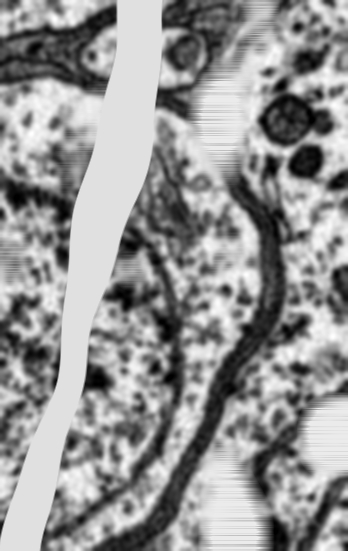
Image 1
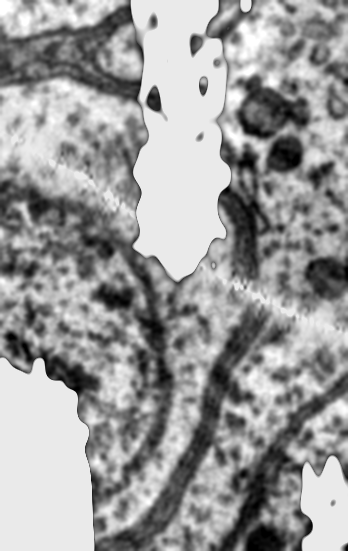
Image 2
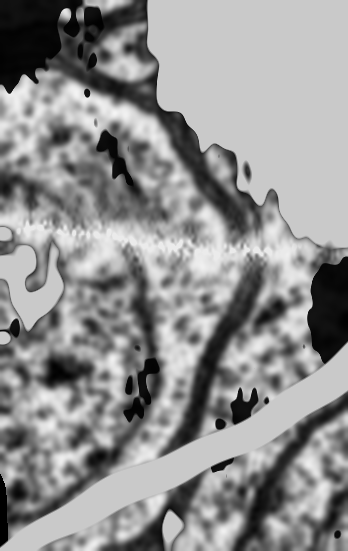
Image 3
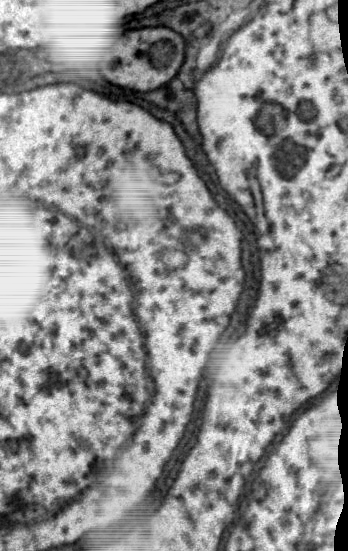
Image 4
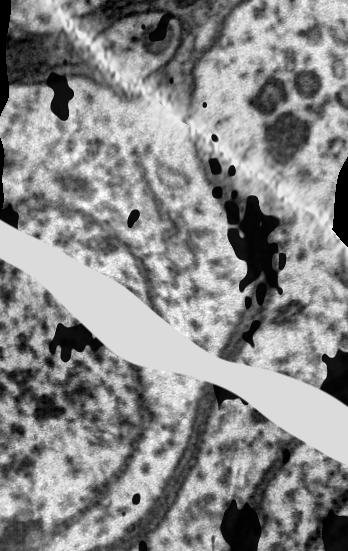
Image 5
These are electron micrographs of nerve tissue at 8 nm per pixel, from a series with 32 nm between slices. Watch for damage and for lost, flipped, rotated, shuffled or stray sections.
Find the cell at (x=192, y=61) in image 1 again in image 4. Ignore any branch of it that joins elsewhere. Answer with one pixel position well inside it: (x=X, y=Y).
(x=142, y=60)

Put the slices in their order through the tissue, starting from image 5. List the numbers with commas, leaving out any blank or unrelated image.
5, 4, 3, 2, 1

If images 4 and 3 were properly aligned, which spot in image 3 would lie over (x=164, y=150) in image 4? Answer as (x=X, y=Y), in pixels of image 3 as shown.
(x=151, y=142)

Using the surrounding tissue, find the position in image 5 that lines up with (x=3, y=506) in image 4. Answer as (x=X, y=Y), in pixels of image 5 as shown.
(x=1, y=532)

